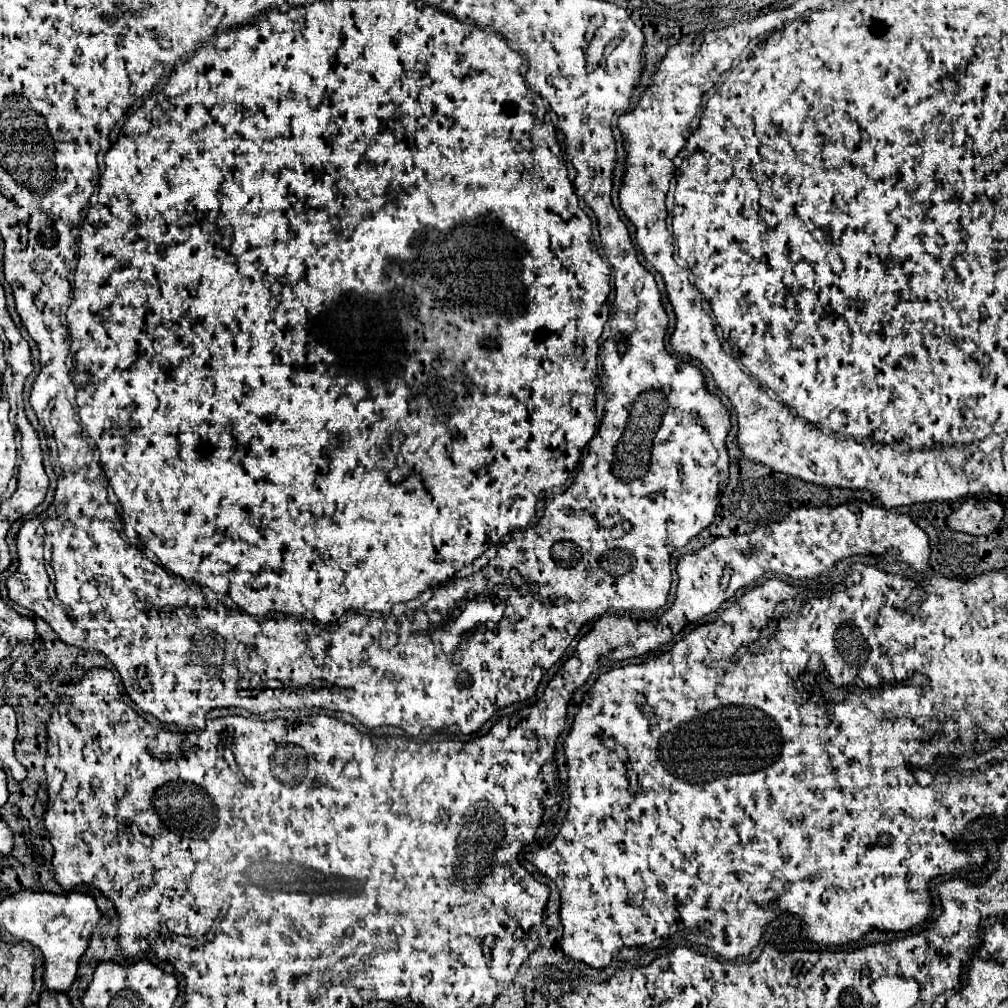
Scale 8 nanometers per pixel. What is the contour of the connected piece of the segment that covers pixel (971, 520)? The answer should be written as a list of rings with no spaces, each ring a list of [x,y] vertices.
[[[969,498],[955,510],[949,518],[947,524],[951,528],[957,528],[959,532],[969,532],[969,534],[989,534],[993,532],[999,522],[1005,516],[1005,508],[997,500],[989,498]]]

